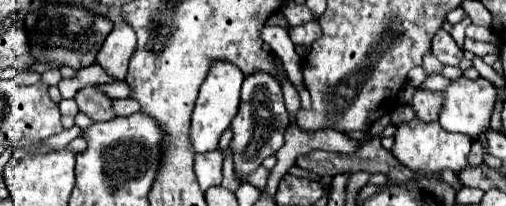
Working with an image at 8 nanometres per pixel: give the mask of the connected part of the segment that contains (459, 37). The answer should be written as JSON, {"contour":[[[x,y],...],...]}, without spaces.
{"contour":[[[465,16],[465,18],[461,22],[455,24],[452,30],[450,31],[451,36],[461,49],[463,49],[465,39],[465,29],[470,24],[471,24],[470,18],[468,16]]]}

